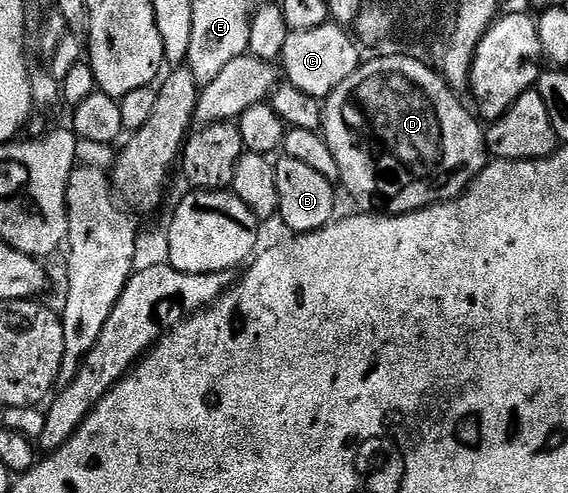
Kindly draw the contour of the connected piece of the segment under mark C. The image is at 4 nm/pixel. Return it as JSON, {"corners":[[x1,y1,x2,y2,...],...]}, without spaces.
{"corners":[[337,23,312,27,312,31,290,32,280,58,281,72,289,85,304,91,304,95,312,95,319,99,325,99,332,91,336,91,336,87,340,87,344,79,351,77,360,64,359,42,346,33,349,32]]}

